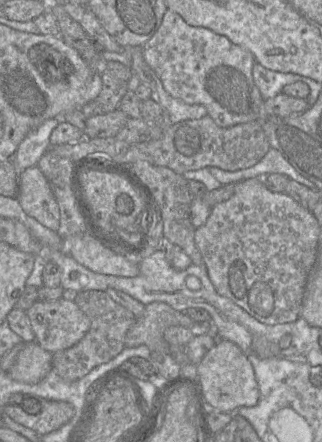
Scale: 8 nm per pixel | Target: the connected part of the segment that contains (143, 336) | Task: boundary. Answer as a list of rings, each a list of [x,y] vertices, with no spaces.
[[[155,301],[145,305],[143,315],[136,319],[125,336],[125,347],[146,345],[150,352],[169,352],[164,332],[170,326],[182,326],[194,336],[213,333],[211,321],[195,322],[185,312],[177,311],[170,305]]]

